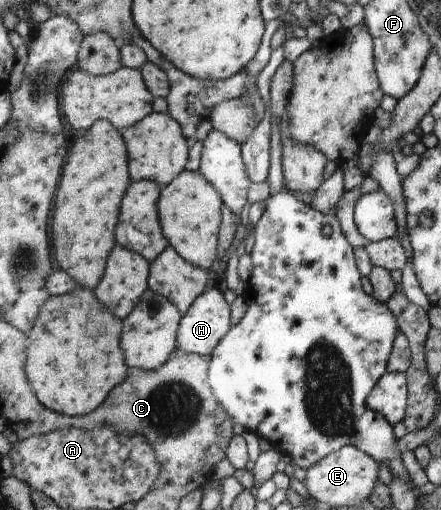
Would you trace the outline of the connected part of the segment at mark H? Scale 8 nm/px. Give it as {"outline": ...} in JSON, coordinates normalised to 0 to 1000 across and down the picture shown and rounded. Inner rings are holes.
{"outline":[[[494,565],[469,567],[413,620],[401,684],[424,694],[478,700],[522,651],[519,598]]]}

